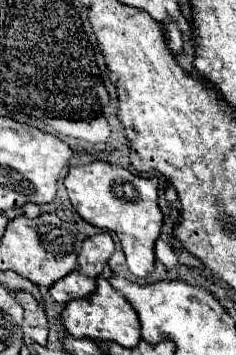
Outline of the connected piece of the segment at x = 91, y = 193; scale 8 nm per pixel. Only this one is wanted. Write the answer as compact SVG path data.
M92 161L88 165L70 167L64 185L70 203L84 221L118 235L130 273L136 277L148 277L150 271L154 271L154 243L162 227L156 179L136 177L128 169L106 161Z

